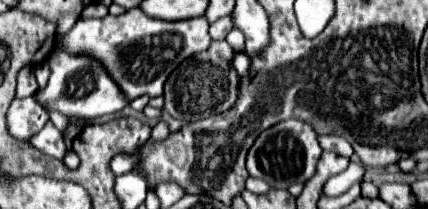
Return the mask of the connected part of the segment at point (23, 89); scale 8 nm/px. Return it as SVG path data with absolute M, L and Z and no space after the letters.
M24 66L22 72L18 74L18 88L16 88L16 98L28 98L34 96L38 90L36 78L34 78L34 68Z

